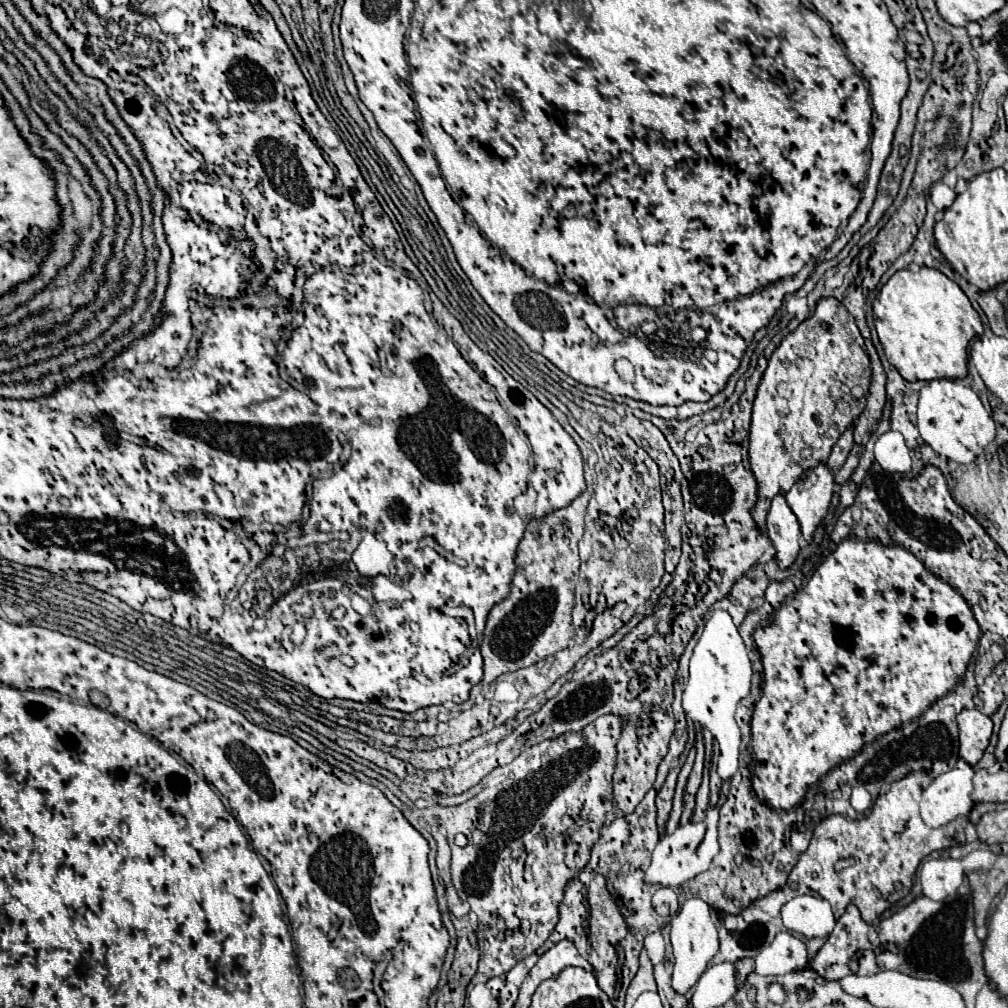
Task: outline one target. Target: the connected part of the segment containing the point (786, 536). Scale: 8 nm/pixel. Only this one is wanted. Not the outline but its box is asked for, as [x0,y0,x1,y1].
[766,492,800,568]

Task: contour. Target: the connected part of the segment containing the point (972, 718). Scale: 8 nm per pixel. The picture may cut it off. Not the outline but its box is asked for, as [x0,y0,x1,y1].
[958,710,992,766]

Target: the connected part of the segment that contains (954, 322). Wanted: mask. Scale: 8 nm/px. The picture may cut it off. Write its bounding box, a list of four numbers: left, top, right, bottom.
[874,268,984,382]

